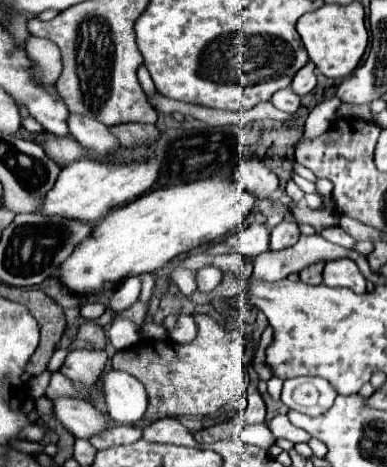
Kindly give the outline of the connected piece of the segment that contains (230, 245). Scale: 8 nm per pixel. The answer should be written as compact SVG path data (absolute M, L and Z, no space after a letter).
M251 222L247 228L239 230L237 234L227 236L225 240L217 242L215 246L211 246L207 252L209 254L237 252L237 254L255 258L265 250L269 250L269 230L259 222Z

